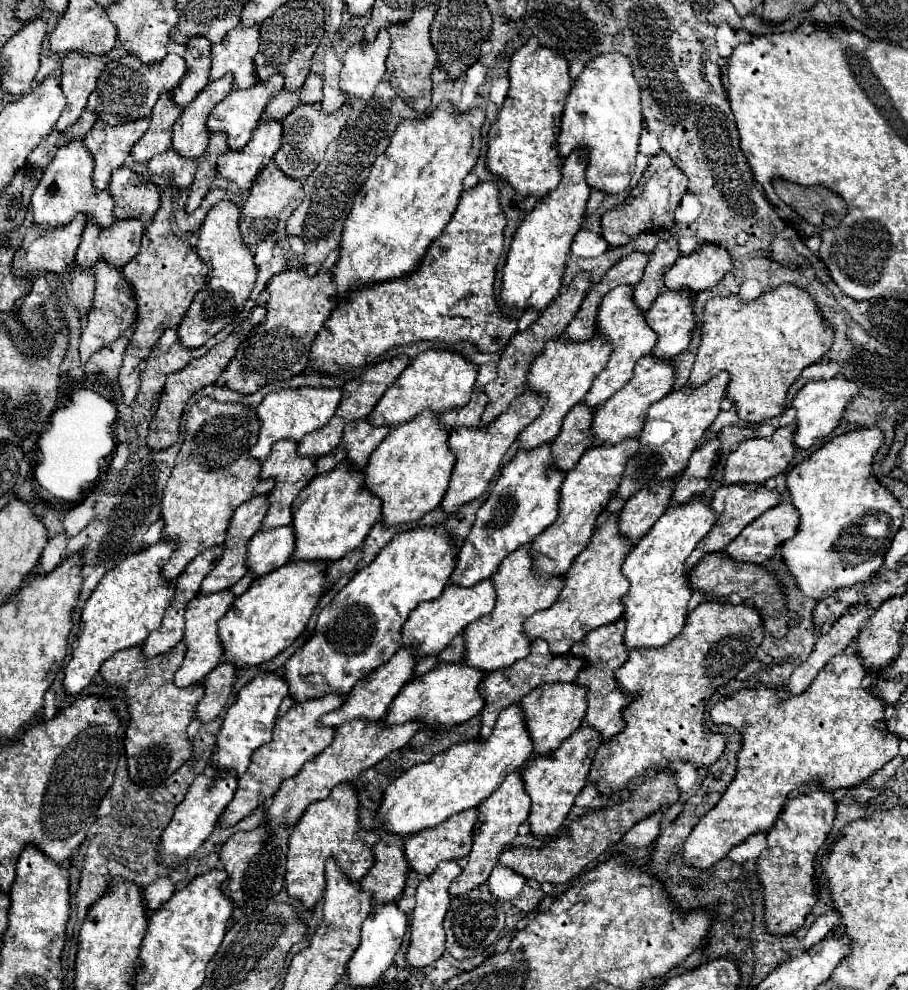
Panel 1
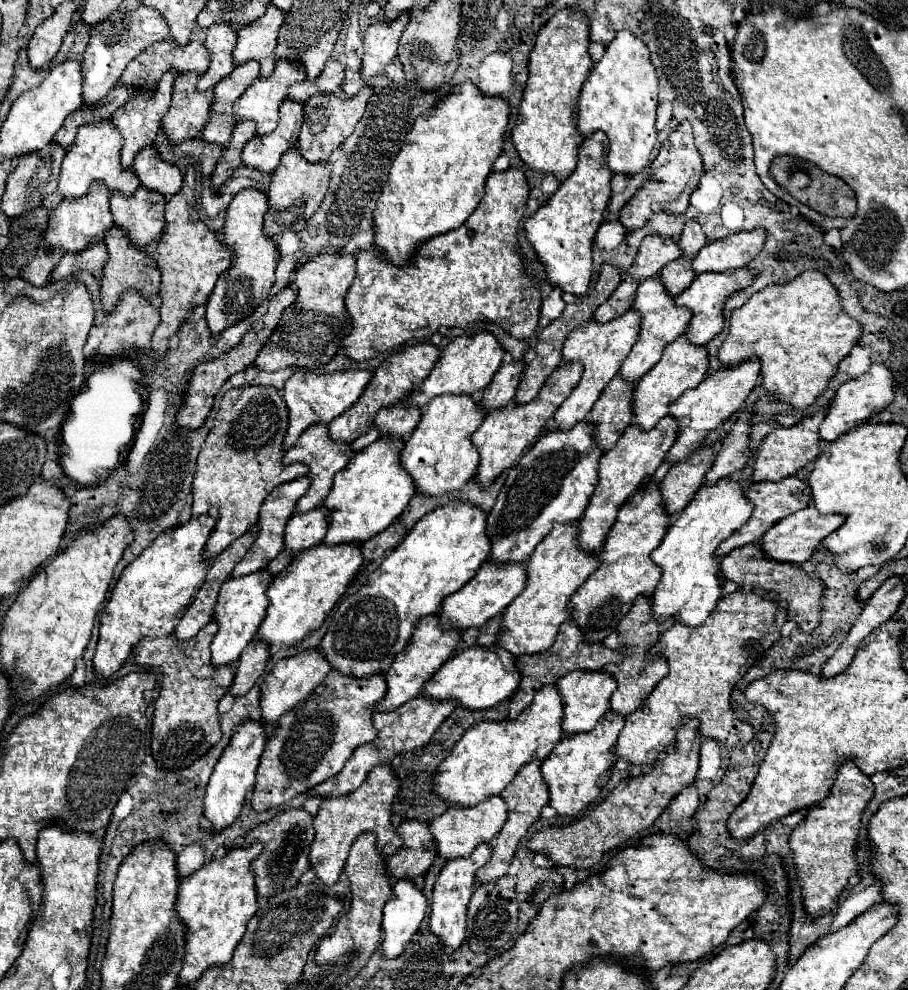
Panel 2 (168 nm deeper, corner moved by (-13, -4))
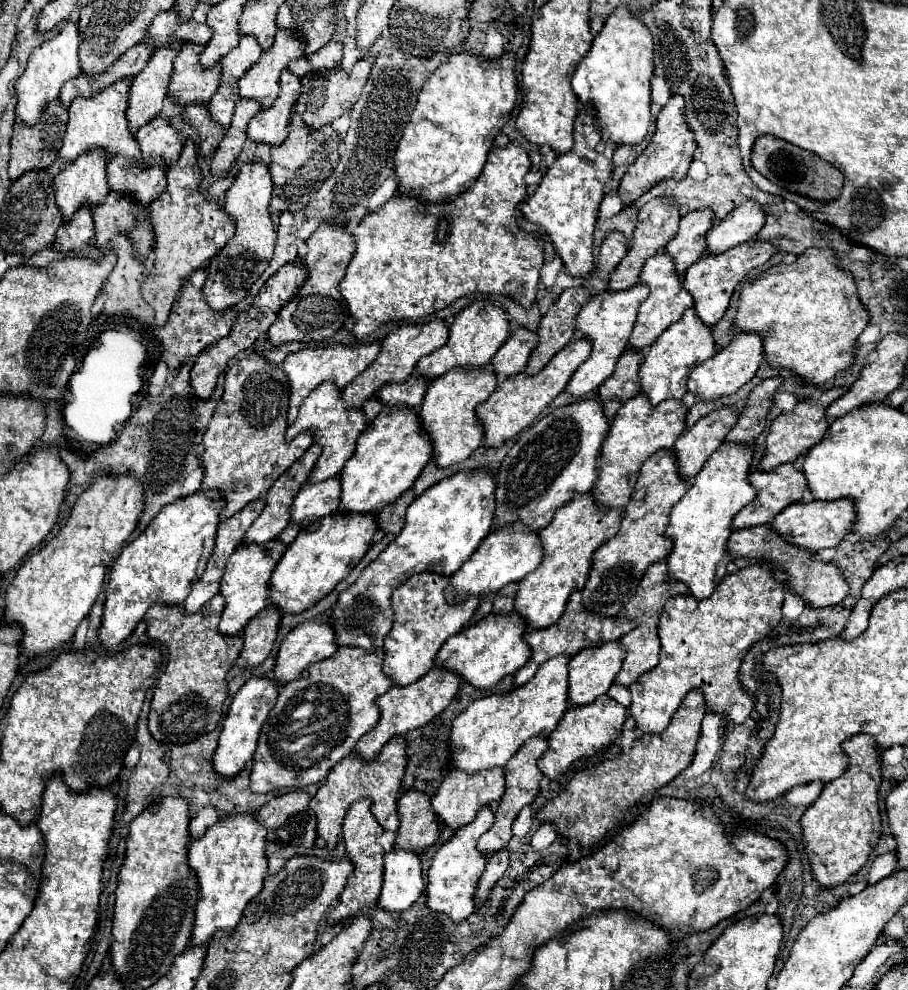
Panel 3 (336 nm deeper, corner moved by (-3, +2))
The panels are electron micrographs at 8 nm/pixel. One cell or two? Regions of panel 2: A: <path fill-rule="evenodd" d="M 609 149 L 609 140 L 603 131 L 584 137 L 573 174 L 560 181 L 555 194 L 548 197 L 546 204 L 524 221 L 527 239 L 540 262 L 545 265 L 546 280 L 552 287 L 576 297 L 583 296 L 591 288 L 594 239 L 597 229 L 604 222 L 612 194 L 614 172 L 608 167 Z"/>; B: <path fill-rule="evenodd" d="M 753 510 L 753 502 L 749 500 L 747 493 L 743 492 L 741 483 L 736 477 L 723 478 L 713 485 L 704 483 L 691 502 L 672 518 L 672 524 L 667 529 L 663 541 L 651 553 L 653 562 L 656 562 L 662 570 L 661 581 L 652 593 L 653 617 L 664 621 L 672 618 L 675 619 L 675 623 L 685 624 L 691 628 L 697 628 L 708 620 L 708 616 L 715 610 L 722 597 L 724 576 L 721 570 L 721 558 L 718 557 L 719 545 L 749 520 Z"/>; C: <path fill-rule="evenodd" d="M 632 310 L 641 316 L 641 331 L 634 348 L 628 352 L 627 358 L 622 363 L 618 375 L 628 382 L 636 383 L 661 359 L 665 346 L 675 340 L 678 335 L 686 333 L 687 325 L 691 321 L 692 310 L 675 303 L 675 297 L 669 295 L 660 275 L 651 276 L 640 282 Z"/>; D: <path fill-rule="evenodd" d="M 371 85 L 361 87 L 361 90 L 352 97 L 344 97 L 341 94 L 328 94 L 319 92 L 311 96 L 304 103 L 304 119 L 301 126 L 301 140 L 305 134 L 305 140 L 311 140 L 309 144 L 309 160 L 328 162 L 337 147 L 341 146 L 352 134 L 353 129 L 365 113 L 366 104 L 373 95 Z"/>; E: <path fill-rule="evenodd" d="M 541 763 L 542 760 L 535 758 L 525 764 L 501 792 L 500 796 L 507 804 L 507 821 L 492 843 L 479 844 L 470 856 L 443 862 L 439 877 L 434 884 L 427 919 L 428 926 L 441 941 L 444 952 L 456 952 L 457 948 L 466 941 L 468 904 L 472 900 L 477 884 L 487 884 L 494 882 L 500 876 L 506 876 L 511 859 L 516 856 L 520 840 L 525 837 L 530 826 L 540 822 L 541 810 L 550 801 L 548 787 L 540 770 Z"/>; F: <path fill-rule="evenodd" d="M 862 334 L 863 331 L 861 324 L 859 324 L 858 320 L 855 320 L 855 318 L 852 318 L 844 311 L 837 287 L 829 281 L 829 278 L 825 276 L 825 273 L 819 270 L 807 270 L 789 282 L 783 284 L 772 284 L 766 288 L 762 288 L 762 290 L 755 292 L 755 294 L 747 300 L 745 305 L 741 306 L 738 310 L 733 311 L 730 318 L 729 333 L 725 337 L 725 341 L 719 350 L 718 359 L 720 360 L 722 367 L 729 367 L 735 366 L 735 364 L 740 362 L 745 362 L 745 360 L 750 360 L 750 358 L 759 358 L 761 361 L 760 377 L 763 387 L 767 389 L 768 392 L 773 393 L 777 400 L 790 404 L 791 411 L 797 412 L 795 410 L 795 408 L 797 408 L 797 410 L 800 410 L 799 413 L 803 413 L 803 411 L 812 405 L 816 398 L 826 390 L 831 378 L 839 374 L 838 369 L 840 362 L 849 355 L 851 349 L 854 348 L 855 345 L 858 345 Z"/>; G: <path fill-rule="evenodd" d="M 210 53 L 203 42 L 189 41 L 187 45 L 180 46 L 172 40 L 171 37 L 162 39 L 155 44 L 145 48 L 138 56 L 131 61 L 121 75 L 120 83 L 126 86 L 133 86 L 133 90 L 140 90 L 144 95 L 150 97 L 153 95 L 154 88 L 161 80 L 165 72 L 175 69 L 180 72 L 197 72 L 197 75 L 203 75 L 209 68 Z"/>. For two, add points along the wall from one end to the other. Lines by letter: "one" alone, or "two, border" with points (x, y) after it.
A: one
B: one
C: one
D: one
E: two, border (491, 844), (491, 854), (475, 873), (477, 883)
F: one
G: one

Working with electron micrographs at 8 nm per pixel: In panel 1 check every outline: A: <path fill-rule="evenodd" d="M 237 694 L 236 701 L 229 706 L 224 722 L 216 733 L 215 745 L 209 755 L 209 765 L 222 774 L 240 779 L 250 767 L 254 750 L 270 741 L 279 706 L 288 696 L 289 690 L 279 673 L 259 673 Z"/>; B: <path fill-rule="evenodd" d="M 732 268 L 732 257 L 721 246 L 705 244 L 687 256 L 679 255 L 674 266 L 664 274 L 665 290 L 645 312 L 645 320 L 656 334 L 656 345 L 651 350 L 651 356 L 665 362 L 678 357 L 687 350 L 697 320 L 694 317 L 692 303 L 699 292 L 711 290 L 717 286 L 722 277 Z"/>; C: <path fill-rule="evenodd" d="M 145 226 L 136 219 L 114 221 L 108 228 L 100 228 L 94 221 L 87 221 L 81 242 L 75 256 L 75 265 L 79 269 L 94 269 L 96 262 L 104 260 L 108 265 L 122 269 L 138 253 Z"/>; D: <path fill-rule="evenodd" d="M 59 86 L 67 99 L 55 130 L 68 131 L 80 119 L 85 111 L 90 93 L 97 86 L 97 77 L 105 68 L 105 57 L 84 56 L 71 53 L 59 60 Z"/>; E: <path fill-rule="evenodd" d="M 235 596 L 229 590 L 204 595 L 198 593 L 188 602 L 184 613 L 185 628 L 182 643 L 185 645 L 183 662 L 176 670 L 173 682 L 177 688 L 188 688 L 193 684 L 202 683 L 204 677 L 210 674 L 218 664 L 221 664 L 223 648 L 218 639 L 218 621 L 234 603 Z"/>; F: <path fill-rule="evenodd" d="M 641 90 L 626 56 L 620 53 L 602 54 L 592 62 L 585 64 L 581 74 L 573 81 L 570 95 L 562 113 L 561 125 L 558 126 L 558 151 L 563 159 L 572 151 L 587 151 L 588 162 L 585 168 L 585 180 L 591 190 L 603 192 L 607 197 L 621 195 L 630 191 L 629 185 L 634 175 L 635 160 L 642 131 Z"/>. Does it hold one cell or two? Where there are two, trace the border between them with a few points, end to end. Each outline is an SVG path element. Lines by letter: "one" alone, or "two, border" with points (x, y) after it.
A: one
B: two, border (667, 289), (686, 290), (694, 295)
C: one
D: one
E: one
F: one

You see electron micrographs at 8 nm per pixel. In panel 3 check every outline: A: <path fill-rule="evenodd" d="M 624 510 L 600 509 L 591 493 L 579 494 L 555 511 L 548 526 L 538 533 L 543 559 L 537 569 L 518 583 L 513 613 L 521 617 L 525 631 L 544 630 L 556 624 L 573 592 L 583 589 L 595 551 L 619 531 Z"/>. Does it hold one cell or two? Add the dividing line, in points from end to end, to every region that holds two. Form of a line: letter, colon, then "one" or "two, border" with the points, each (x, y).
A: one

